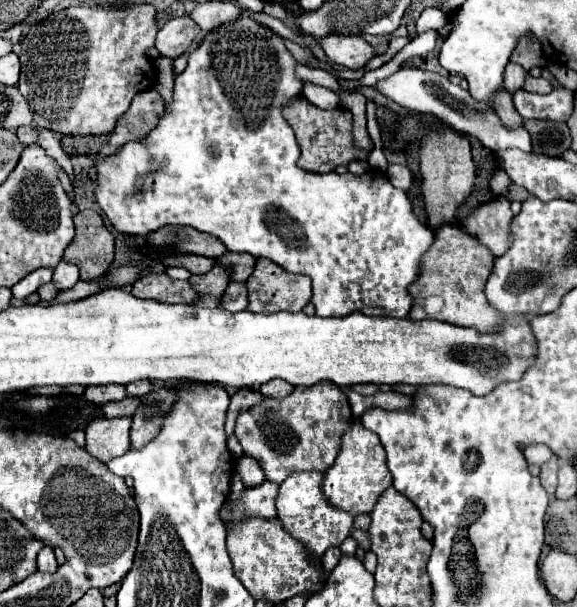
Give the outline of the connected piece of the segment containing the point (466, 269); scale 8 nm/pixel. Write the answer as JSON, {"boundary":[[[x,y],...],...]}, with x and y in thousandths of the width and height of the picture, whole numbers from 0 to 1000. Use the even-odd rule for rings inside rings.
{"boundary":[[[766,369],[752,382],[752,399],[728,428],[728,451],[707,471],[718,491],[711,527],[766,527],[787,537],[818,537],[832,547],[849,547],[870,534],[870,517],[863,517],[839,488],[839,468],[853,448],[856,422],[825,392],[801,382],[790,369]],[[745,491],[745,514],[738,511]]]}

